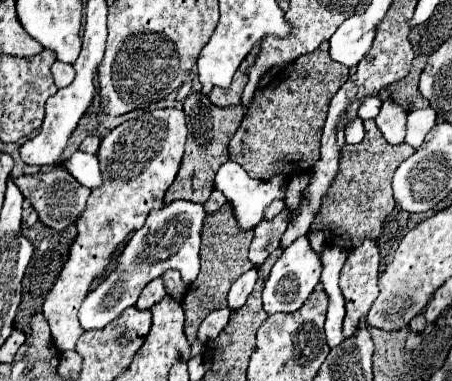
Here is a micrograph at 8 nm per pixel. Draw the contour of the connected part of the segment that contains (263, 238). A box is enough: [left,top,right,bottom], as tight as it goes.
[249,209,289,269]

